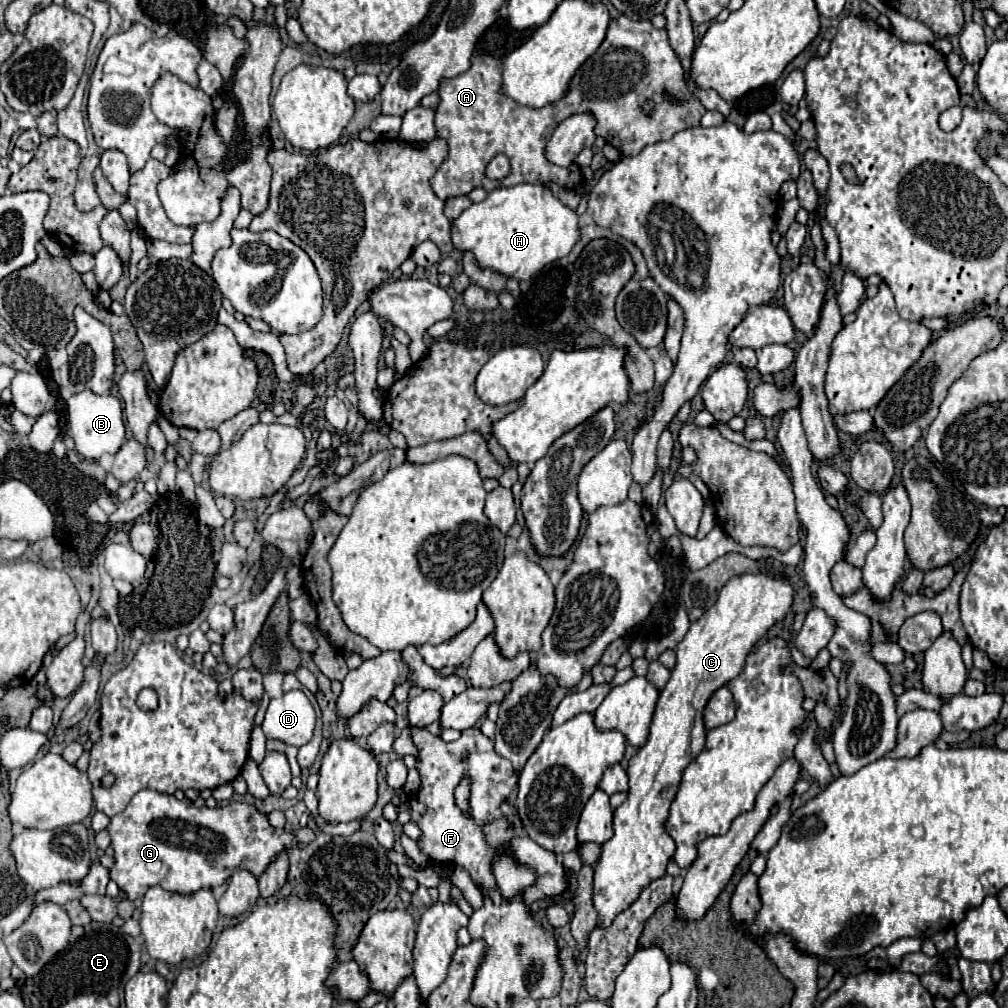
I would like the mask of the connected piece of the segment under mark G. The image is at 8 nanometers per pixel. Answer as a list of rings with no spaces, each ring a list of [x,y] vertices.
[[[140,790],[124,812],[110,818],[106,830],[114,848],[110,880],[118,884],[128,900],[142,898],[150,886],[162,886],[168,892],[180,894],[214,888],[242,868],[260,876],[280,850],[308,844],[314,838],[310,828],[302,828],[296,834],[272,828],[264,814],[244,802],[214,810],[206,806],[196,808],[190,800],[180,802],[154,790]]]

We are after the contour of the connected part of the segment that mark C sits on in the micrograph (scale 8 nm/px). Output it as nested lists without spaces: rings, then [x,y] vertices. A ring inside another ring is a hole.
[[[762,572],[762,574],[744,574],[738,578],[732,578],[720,594],[716,604],[702,614],[700,620],[690,624],[688,634],[676,648],[676,666],[672,670],[672,676],[664,690],[660,692],[660,698],[656,702],[656,712],[650,724],[650,734],[648,742],[638,748],[638,752],[630,758],[628,762],[628,778],[630,778],[630,788],[626,792],[626,800],[614,810],[614,836],[602,844],[600,858],[594,864],[594,892],[592,892],[592,904],[596,908],[598,916],[598,928],[608,928],[612,920],[624,912],[640,892],[654,880],[662,878],[666,874],[666,864],[674,856],[674,842],[664,830],[664,822],[668,818],[668,808],[670,802],[676,794],[676,786],[680,784],[680,774],[692,762],[704,748],[706,740],[706,728],[704,728],[704,708],[710,700],[710,696],[722,688],[726,682],[736,678],[744,666],[744,658],[748,652],[754,648],[754,644],[768,632],[768,628],[784,620],[786,612],[792,606],[792,586],[788,580],[776,578],[774,574]]]

